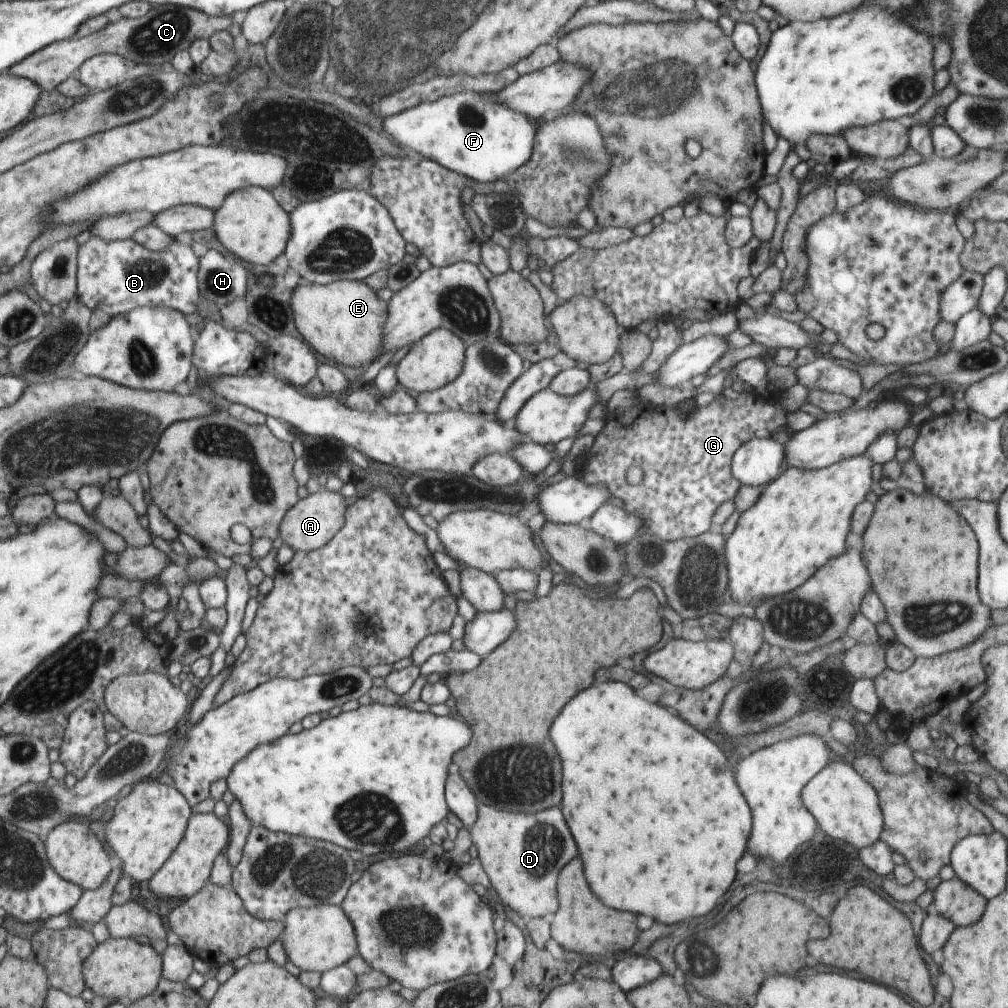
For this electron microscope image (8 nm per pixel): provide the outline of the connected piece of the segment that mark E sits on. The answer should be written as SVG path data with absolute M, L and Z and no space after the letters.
M338 280L330 284L303 282L293 290L290 306L300 339L319 355L321 360L334 360L344 366L364 366L380 356L382 350L382 326L386 322L387 303L376 296L376 292L363 281Z

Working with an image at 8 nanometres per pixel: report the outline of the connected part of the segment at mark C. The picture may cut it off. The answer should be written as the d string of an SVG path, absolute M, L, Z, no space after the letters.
M158 5L145 16L136 19L122 17L118 22L112 22L106 28L102 28L102 31L94 32L90 36L83 38L74 36L66 41L54 42L29 58L24 58L18 65L10 66L7 73L16 78L28 78L41 90L50 92L64 80L73 77L90 58L103 53L121 55L132 62L146 64L155 71L167 69L178 52L189 50L195 40L209 40L215 33L226 31L230 24L231 16L213 17L180 5Z

